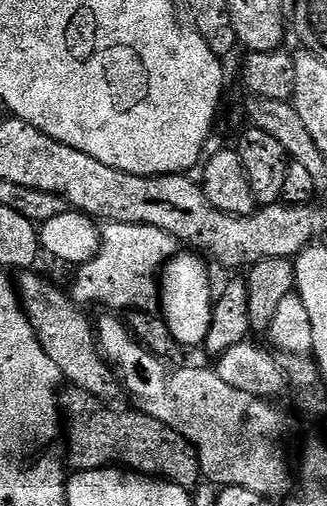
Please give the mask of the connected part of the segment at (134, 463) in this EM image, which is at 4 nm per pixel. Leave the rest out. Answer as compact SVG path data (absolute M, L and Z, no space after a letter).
M75 386L61 391L60 406L64 411L64 446L68 451L69 465L75 471L113 466L129 468L187 488L203 481L202 465L195 446L168 424L145 412L121 414L118 410L110 410L114 408L92 396L92 392L84 392Z

